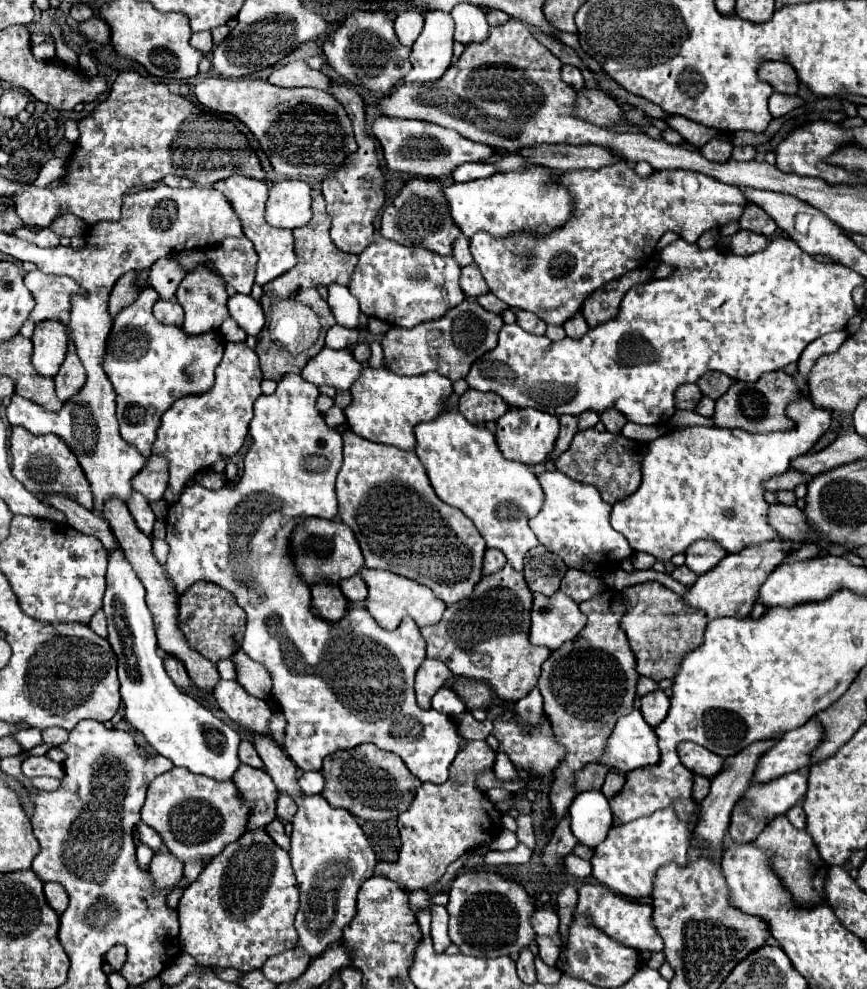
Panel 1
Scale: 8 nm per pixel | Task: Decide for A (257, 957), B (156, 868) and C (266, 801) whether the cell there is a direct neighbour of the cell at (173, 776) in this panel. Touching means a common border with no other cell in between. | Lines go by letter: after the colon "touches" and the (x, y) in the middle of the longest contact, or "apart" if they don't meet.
A: touches (224, 847)
B: touches (173, 855)
C: touches (245, 800)

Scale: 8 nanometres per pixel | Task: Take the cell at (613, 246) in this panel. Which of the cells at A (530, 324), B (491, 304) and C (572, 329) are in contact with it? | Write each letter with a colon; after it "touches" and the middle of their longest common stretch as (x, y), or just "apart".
A: touches (534, 315)
B: touches (498, 298)
C: touches (570, 318)

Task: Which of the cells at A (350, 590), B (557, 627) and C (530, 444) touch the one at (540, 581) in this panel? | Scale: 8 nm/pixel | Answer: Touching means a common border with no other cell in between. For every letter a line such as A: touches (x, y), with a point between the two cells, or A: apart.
A: apart
B: touches (546, 595)
C: apart

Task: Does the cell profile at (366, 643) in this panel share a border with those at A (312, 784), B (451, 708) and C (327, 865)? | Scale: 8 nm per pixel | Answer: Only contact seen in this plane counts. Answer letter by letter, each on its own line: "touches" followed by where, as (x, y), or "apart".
A: touches (311, 770)
B: touches (441, 713)
C: touches (289, 757)

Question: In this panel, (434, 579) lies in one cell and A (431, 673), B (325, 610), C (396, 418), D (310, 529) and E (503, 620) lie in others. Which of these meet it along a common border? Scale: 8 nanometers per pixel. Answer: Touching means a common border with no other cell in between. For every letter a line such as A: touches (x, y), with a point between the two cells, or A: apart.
A: apart
B: apart
C: touches (377, 441)
D: touches (354, 537)
E: touches (469, 595)

